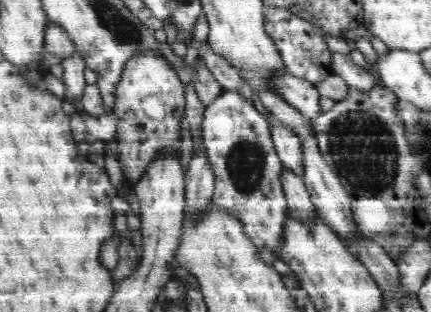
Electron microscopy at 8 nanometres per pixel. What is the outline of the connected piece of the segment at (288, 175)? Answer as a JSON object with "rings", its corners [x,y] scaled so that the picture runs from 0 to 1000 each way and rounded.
{"rings":[[[659,535],[650,580],[659,603],[671,686],[689,708],[724,715],[724,705],[735,699],[735,679],[703,567]]]}

